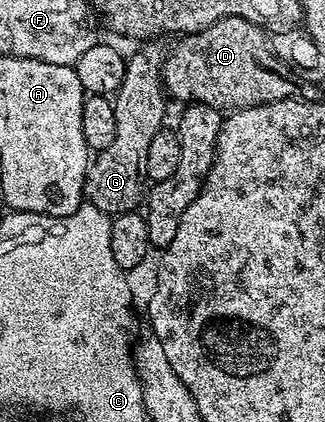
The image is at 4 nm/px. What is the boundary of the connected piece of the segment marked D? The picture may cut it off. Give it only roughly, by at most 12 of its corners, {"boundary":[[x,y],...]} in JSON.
{"boundary":[[221,18],[163,58],[172,101],[230,114],[296,95],[268,33]]}

